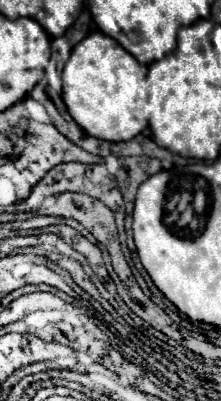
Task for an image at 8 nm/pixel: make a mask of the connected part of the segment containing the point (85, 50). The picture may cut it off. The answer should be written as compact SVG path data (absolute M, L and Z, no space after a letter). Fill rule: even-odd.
M92 32L76 44L62 70L62 100L76 124L90 136L110 142L132 140L148 128L152 110L146 84L148 68L150 64L140 64L114 38Z

